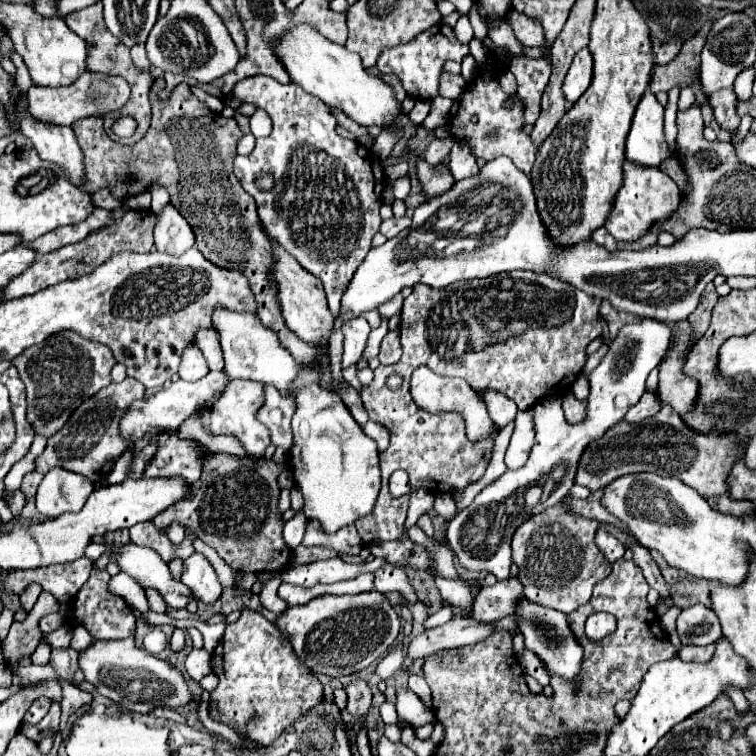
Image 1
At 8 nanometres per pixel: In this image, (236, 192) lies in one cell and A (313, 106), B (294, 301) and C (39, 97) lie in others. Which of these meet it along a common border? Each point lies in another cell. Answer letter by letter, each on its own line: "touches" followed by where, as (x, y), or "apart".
A: touches (251, 197)
B: touches (279, 304)
C: touches (85, 117)

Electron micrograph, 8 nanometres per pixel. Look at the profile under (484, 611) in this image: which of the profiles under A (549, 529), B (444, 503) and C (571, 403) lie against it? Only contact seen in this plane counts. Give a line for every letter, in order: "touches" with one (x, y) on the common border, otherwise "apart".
A: touches (521, 585)
B: apart
C: apart

